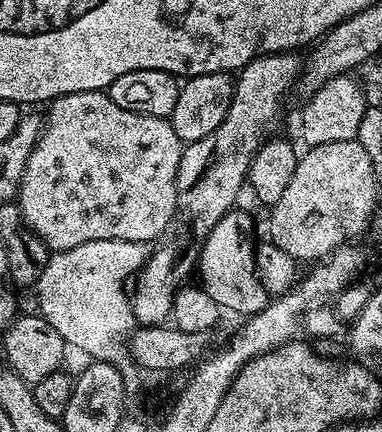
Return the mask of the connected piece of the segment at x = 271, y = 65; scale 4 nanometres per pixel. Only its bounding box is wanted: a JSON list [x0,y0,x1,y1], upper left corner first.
[176,52,302,243]

